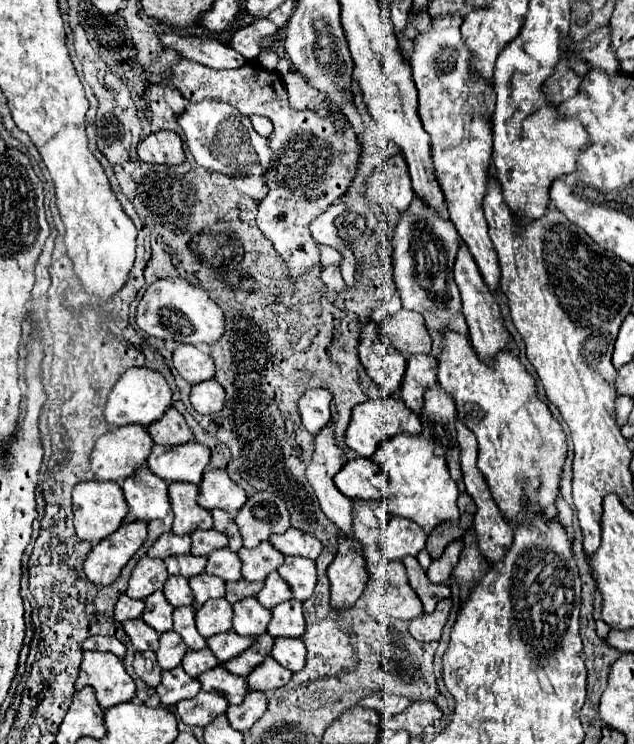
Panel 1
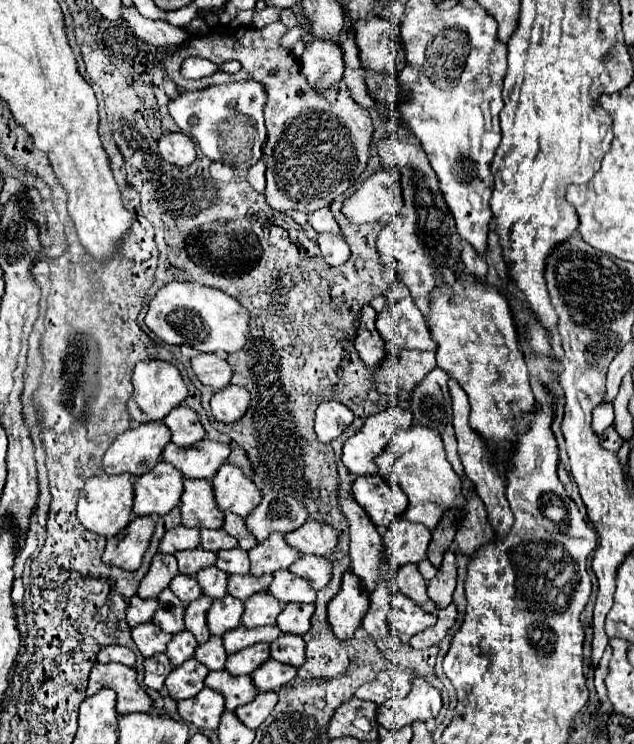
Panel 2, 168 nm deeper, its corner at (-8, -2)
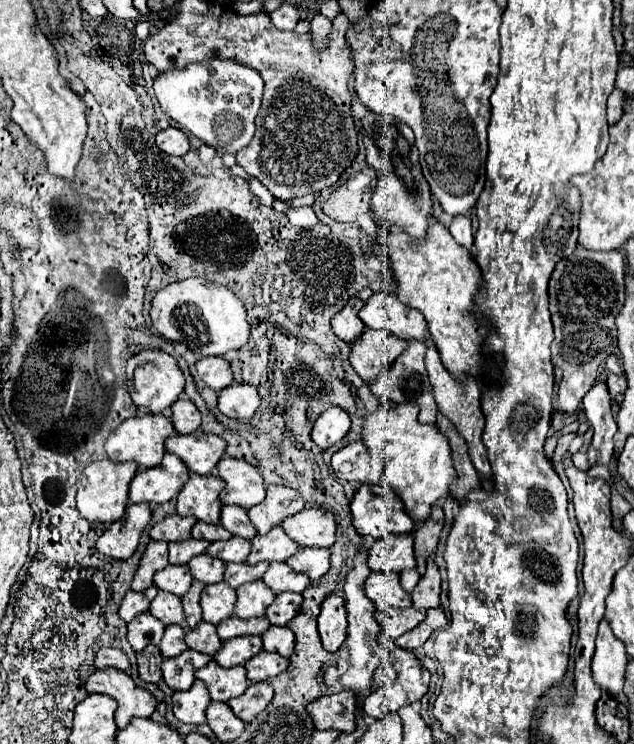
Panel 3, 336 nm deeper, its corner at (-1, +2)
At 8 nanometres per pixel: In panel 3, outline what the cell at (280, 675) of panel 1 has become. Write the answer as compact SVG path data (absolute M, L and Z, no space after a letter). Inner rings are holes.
M261 652L255 654L249 662L245 662L245 670L247 670L247 678L251 682L263 682L269 680L281 672L285 672L289 666L289 660L283 658L281 654L273 654L273 652Z

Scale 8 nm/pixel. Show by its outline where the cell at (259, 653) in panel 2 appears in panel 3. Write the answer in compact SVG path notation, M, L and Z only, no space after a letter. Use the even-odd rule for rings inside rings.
M261 636L231 638L231 640L223 642L221 650L215 654L215 662L225 666L225 668L239 666L239 664L245 664L249 658L253 658L261 650L263 650Z

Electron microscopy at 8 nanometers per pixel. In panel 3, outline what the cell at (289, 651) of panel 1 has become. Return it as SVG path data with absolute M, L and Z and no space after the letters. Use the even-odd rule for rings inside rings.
M269 626L269 630L265 630L261 638L263 638L263 650L277 652L285 658L291 656L295 646L295 636L287 626Z

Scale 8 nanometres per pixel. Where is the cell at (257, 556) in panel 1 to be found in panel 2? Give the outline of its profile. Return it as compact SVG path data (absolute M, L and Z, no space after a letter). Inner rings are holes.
M272 534L266 542L254 546L250 552L250 574L264 576L276 570L290 568L302 554L284 542L282 534Z

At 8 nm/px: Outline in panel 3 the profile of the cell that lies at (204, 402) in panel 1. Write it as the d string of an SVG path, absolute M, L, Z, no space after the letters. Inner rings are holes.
M233 384L219 394L219 410L237 420L249 420L255 416L261 398L249 384Z

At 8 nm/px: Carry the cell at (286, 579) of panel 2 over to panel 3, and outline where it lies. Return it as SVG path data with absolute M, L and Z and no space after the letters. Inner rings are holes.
M271 562L269 570L263 574L263 582L275 594L281 594L281 592L297 592L297 594L301 594L309 584L309 576L301 574L301 572L295 572L285 562Z

